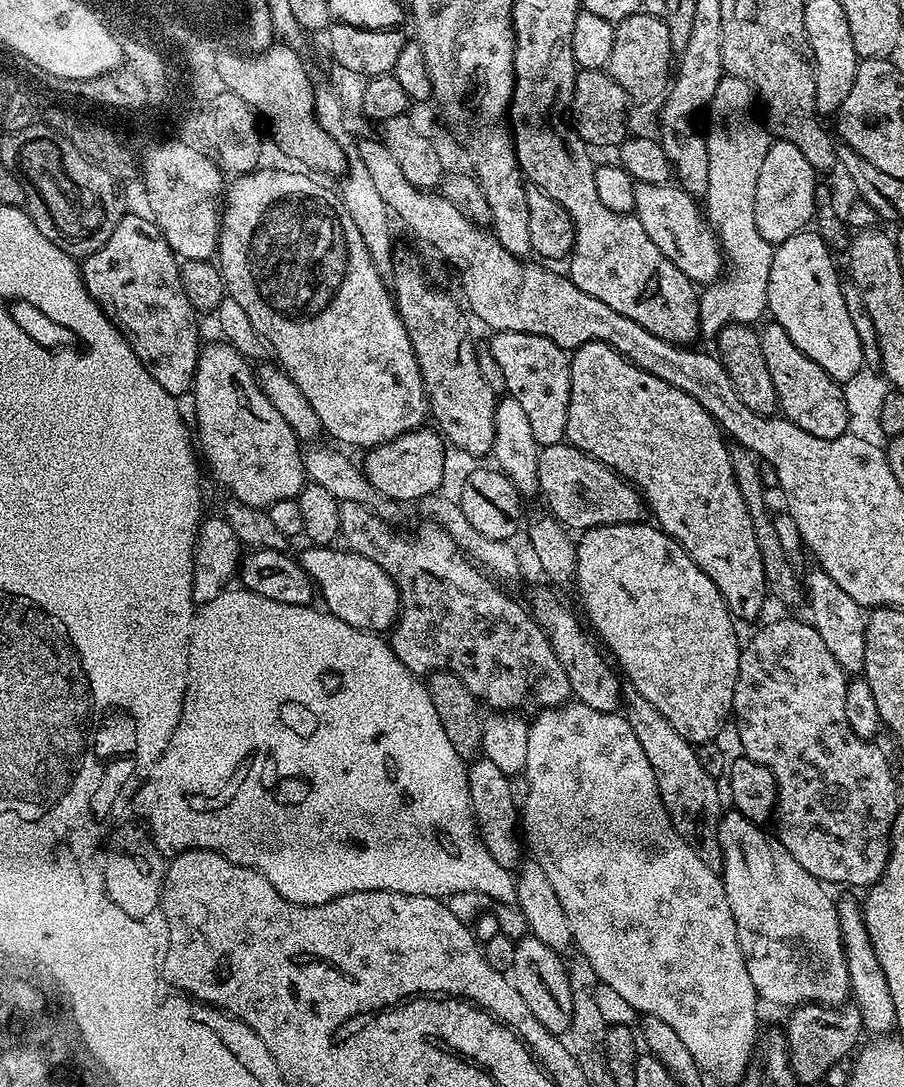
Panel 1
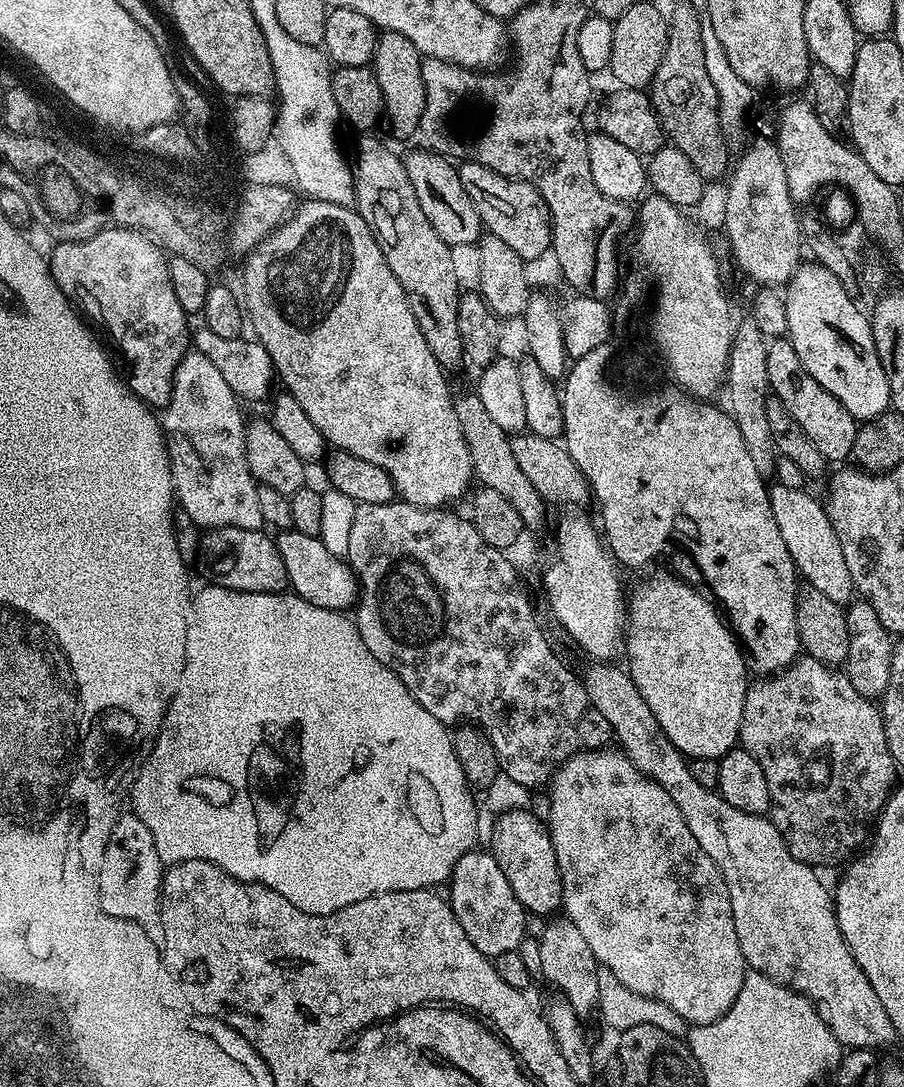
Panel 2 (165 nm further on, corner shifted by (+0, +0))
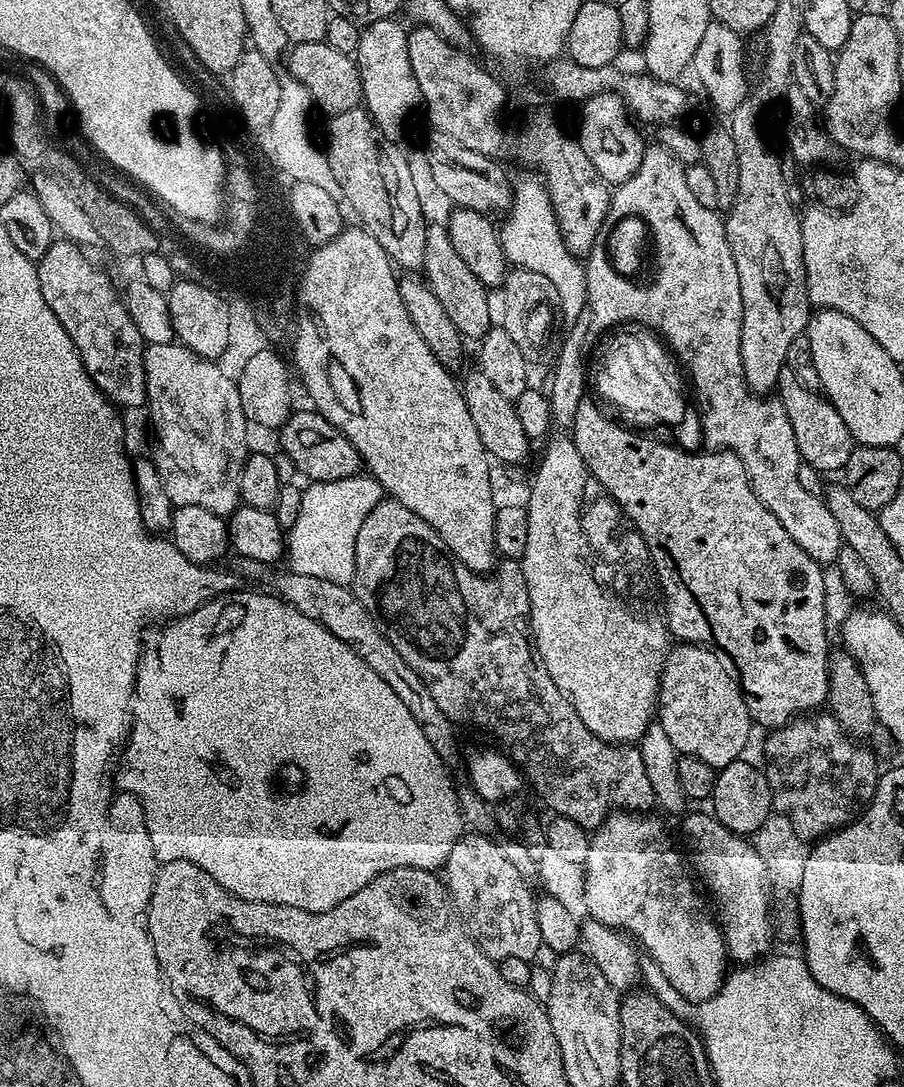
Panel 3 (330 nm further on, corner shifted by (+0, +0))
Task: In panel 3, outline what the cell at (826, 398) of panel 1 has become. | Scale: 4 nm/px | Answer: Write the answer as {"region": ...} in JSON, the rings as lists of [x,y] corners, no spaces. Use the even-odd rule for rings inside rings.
{"region":[[[784,370],[780,375],[778,398],[786,410],[786,418],[790,418],[790,426],[794,426],[801,461],[821,474],[839,473],[847,468],[854,441],[835,406],[819,391],[808,388],[791,370]]]}

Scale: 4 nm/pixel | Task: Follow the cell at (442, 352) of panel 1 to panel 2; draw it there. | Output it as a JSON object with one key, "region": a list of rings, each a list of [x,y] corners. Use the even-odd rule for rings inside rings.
{"region":[[[370,135],[360,136],[360,149],[356,152],[357,160],[354,160],[355,211],[374,229],[384,261],[405,292],[417,301],[424,300],[428,307],[436,324],[427,325],[426,335],[436,361],[441,366],[459,365],[464,358],[464,343],[458,330],[462,287],[456,281],[453,249],[442,238],[438,238],[438,230],[434,230],[434,226],[430,226],[430,218],[422,214],[418,194],[414,194],[414,186],[406,174],[403,159],[399,155],[396,157],[382,141]]]}

